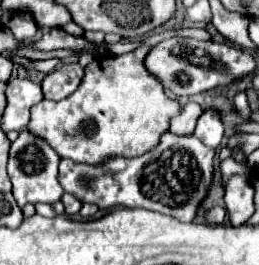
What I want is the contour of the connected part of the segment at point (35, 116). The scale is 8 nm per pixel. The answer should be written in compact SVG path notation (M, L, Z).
M140 47L132 53L120 55L120 57L100 57L94 59L84 69L82 85L64 101L40 101L32 109L32 117L28 123L28 131L34 135L46 139L52 149L64 157L72 159L74 163L86 163L86 165L102 165L104 161L112 157L140 157L154 147L158 147L160 137L170 129L170 119L176 117L182 111L182 105L178 99L170 99L162 87L162 81L154 77L144 67L144 57L148 55L150 47Z

